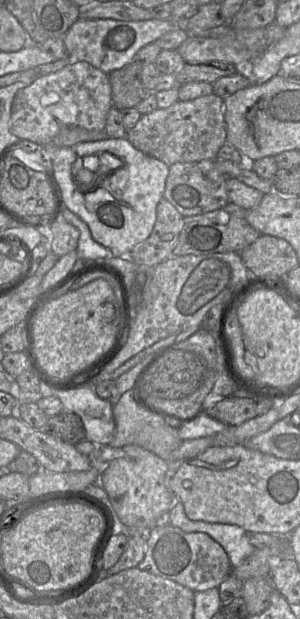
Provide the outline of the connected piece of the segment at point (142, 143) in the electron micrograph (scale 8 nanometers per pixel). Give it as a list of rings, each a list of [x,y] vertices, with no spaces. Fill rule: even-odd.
[[[212,93],[189,101],[178,100],[164,109],[157,108],[142,115],[137,124],[127,131],[126,138],[136,149],[163,161],[168,166],[177,162],[215,160],[219,149],[227,142],[224,99]]]

